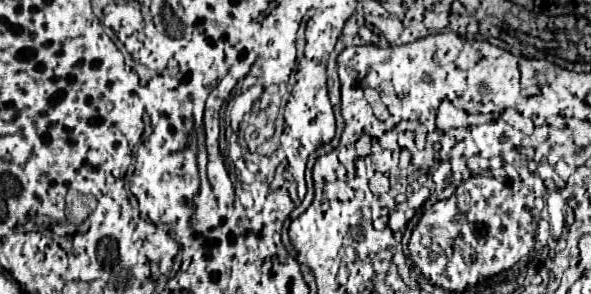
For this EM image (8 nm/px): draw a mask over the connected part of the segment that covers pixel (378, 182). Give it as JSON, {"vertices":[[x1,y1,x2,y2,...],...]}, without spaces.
{"vertices":[[377,172,370,179,370,190,375,195,382,195,390,190,390,182,388,177,383,177,383,174]]}

